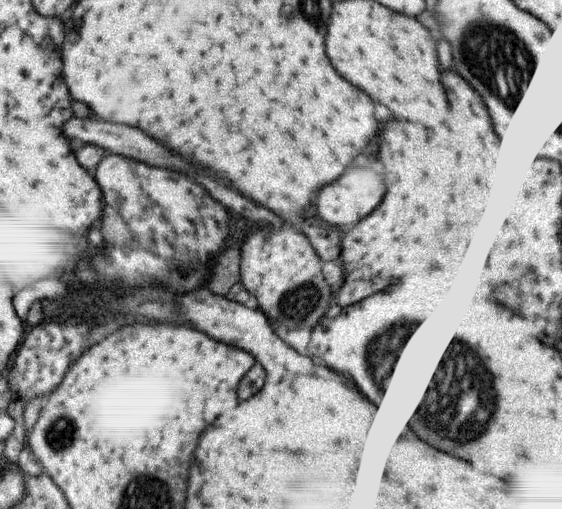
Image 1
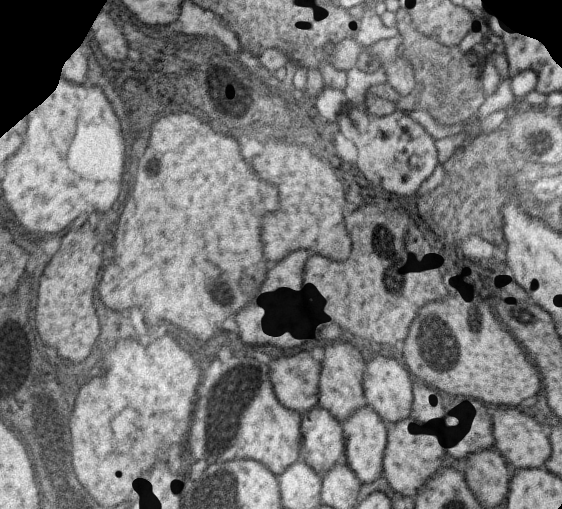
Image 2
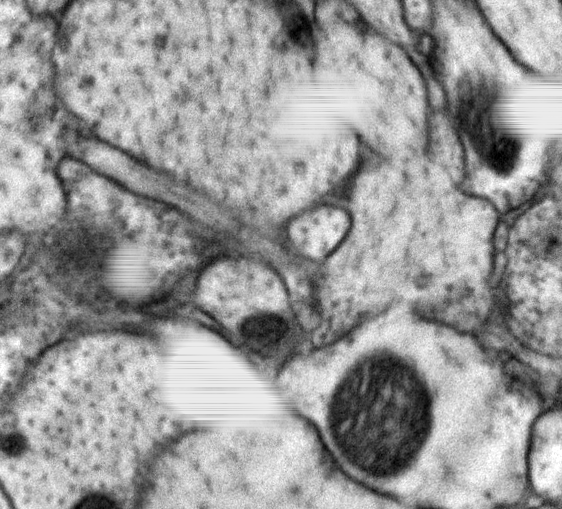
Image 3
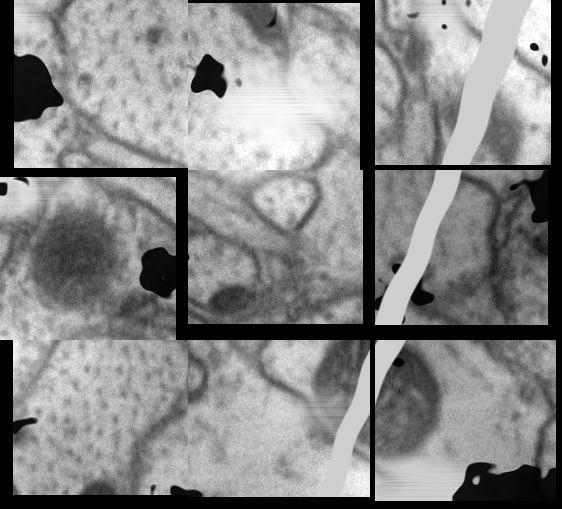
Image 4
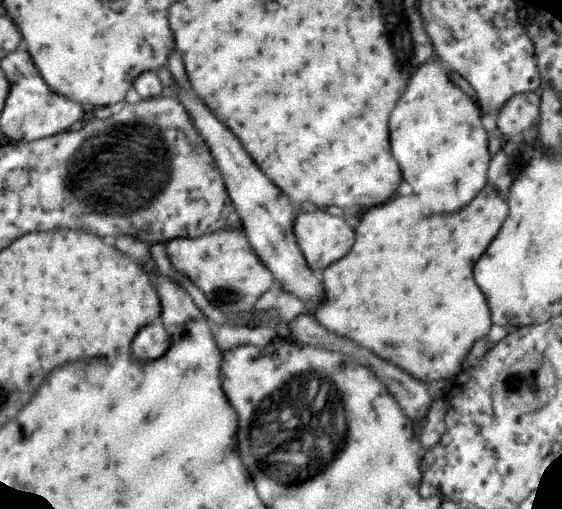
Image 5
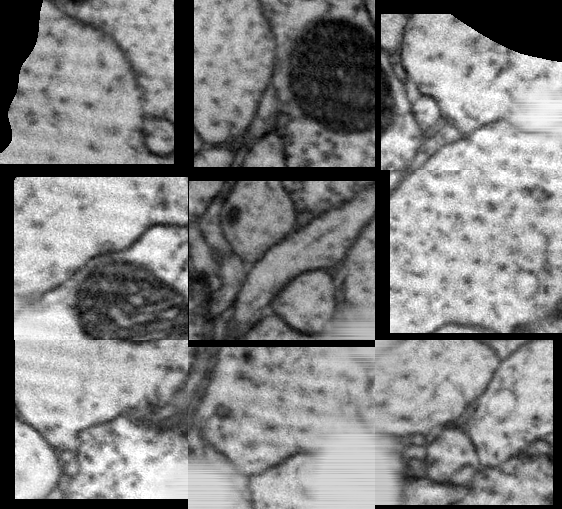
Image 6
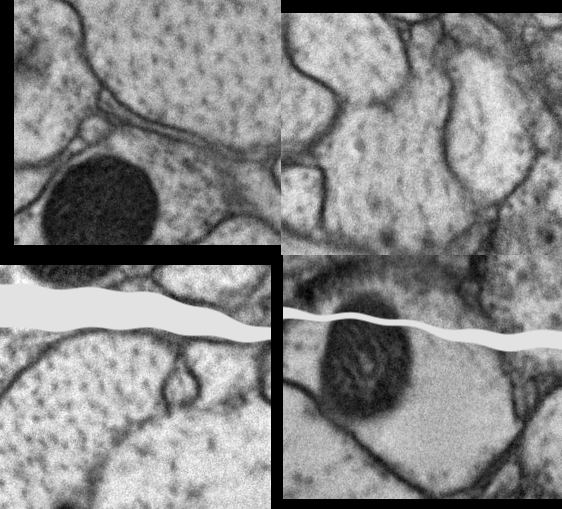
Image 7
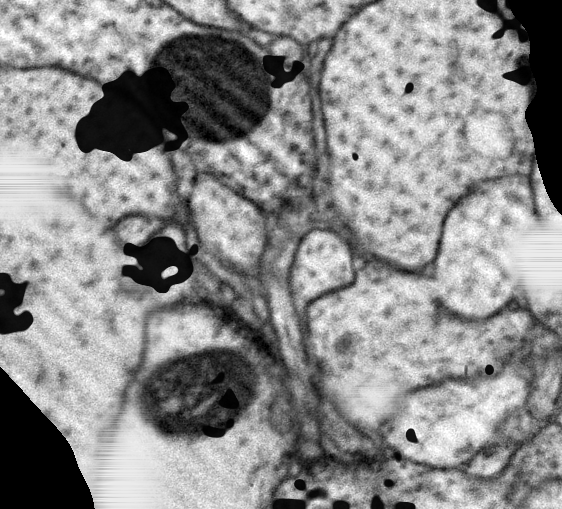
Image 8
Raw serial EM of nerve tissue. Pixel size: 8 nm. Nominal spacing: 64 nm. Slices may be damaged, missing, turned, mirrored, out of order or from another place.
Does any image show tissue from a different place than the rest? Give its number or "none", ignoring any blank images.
2

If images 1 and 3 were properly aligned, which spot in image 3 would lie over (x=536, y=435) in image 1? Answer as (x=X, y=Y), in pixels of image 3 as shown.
(x=469, y=461)

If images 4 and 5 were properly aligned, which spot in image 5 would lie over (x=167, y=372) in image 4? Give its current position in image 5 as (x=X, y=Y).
(x=116, y=319)

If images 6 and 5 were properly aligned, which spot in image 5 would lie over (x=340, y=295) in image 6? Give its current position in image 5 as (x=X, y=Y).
(x=321, y=203)

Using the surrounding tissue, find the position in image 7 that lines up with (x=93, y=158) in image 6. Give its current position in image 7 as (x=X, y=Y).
(x=223, y=445)

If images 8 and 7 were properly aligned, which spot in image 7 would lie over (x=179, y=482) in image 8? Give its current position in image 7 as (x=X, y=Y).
(x=441, y=410)

